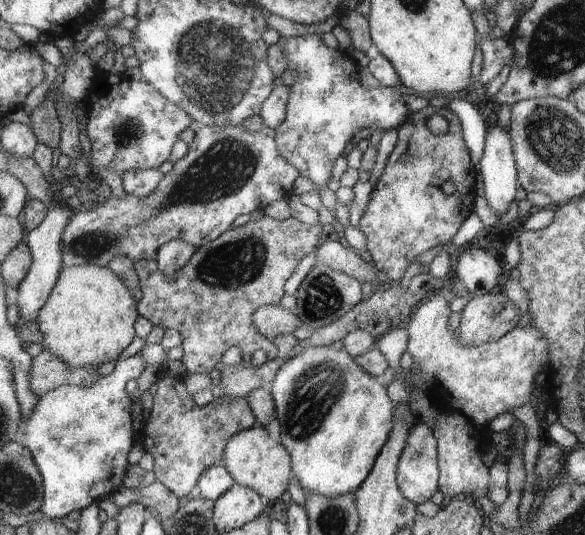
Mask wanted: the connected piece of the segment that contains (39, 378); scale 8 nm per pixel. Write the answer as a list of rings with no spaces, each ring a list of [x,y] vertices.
[[[45,348],[34,358],[30,385],[33,392],[41,398],[65,385],[90,387],[101,377],[103,376],[97,372],[97,367],[70,367],[62,358]]]

